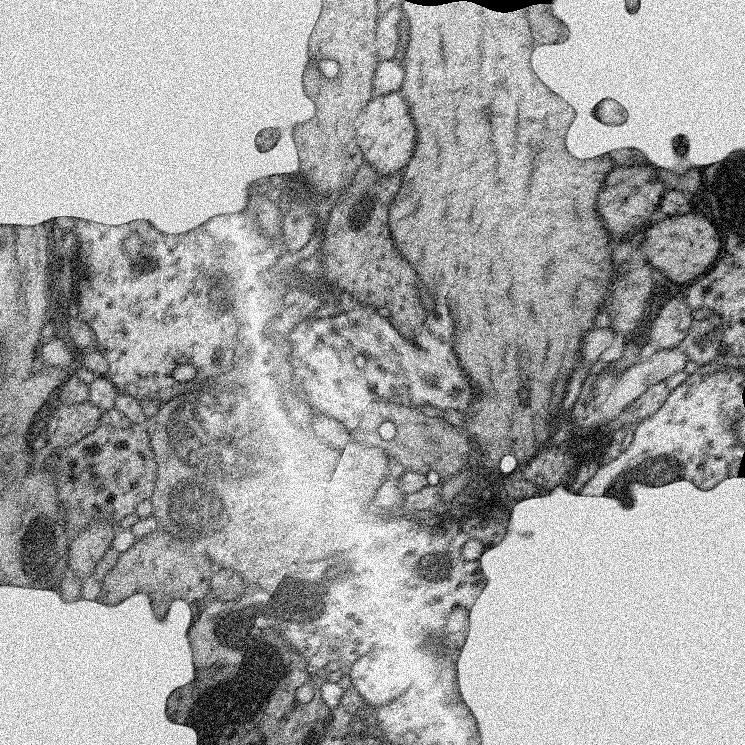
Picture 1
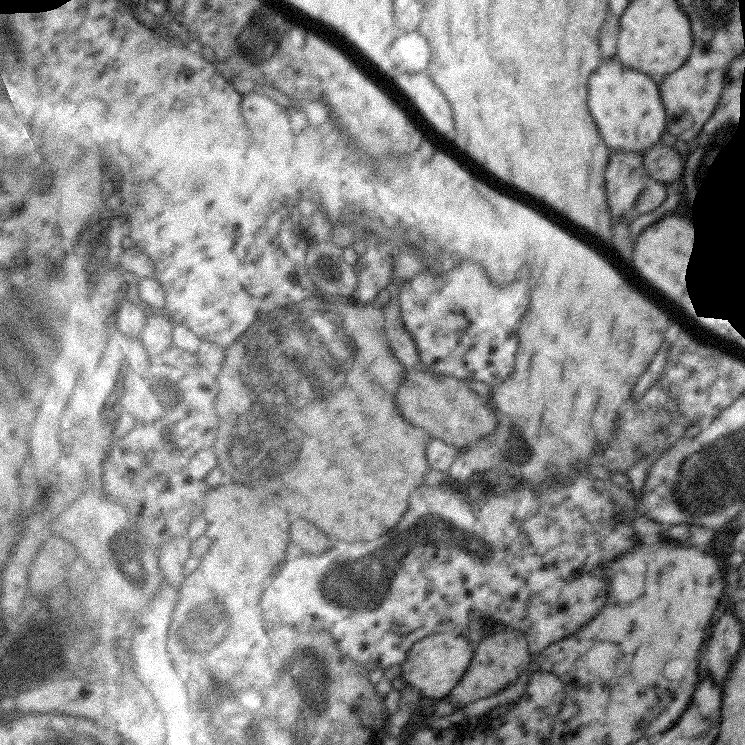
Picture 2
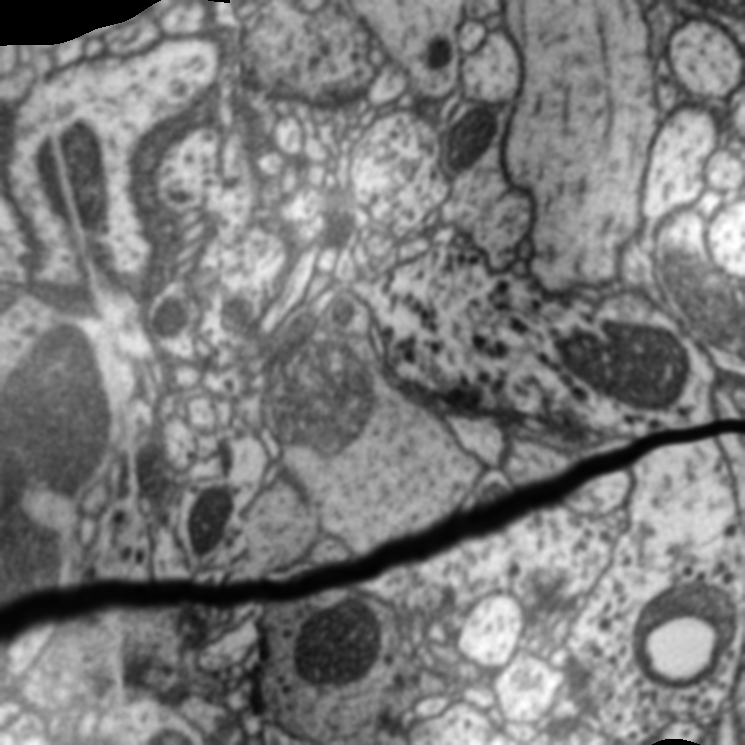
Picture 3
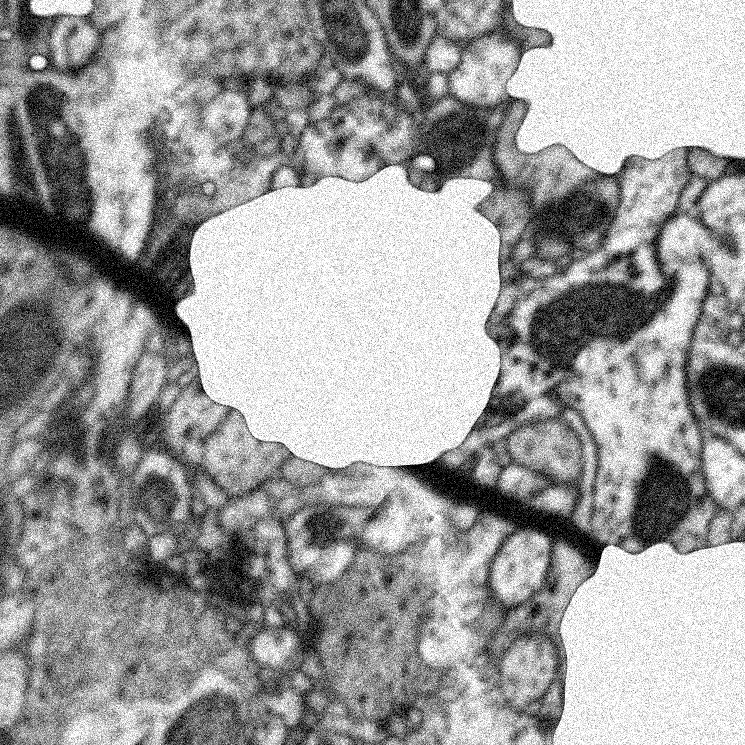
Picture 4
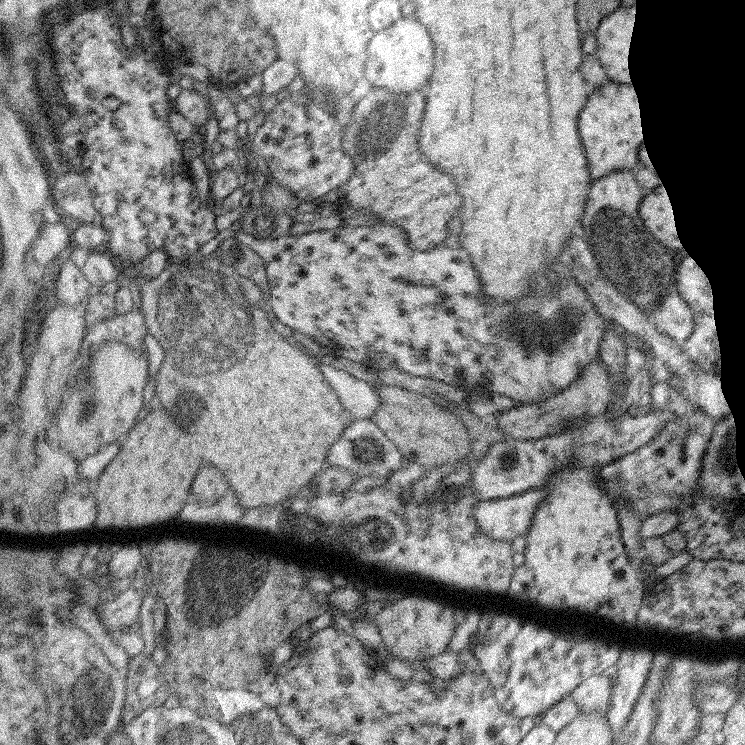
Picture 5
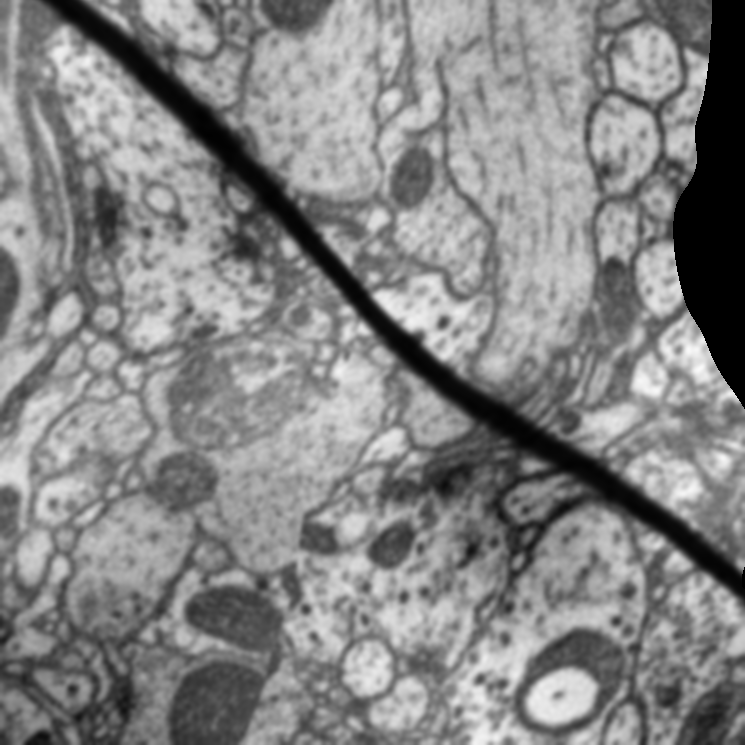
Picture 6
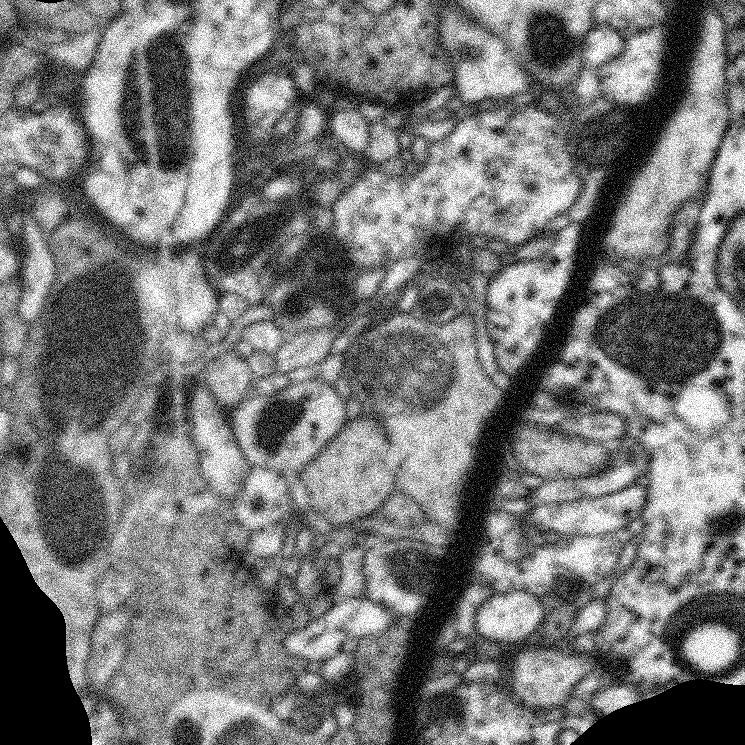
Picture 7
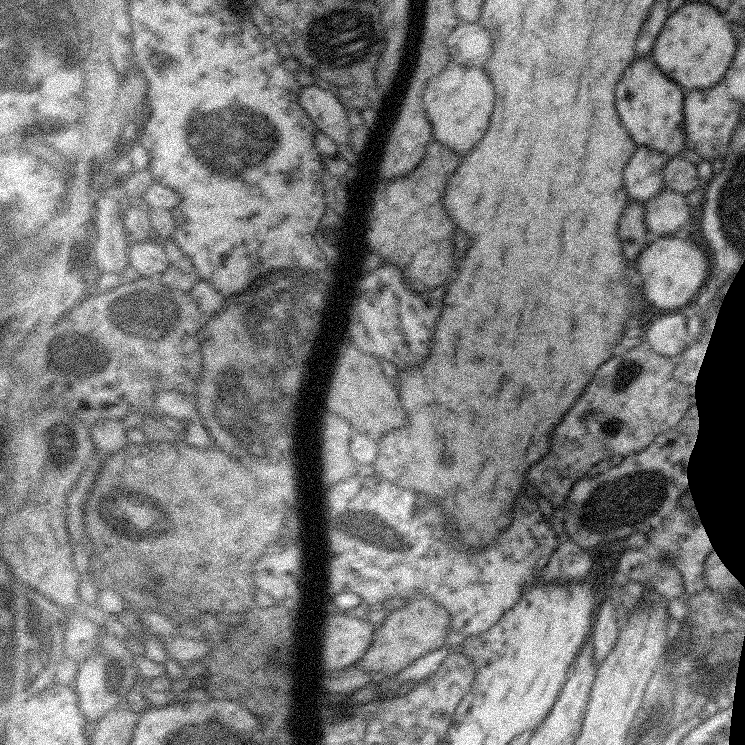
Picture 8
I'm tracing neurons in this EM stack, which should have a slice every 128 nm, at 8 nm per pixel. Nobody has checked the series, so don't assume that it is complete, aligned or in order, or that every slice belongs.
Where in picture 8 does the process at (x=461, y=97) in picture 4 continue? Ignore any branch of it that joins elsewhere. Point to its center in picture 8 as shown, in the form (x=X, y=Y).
(x=461, y=96)

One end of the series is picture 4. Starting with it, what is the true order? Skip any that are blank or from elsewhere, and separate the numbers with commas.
4, 7, 3, 5, 6, 1, 2, 8

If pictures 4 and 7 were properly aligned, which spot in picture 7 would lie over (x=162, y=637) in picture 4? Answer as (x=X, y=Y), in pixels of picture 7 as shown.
(x=245, y=629)

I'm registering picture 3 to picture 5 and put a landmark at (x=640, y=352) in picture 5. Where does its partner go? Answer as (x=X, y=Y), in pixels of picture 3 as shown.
(x=735, y=379)

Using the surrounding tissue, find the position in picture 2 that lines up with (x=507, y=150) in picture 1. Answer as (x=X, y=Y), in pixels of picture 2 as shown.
(x=540, y=114)

